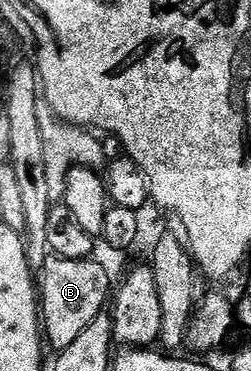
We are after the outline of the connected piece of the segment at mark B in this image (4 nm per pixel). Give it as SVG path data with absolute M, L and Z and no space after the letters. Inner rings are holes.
M49 256L39 271L39 305L43 323L43 338L60 352L71 348L76 338L106 309L111 298L109 274L105 266L93 258L67 260Z

